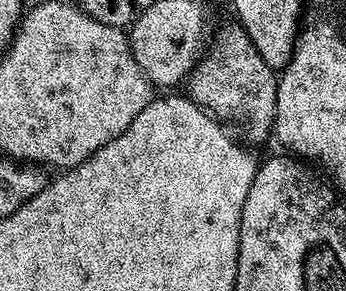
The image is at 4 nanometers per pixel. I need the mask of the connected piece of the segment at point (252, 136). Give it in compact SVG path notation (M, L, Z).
M231 22L217 33L216 43L207 44L202 58L192 68L186 80L186 95L225 124L237 123L249 144L264 143L274 131L278 75L262 61L239 22Z

